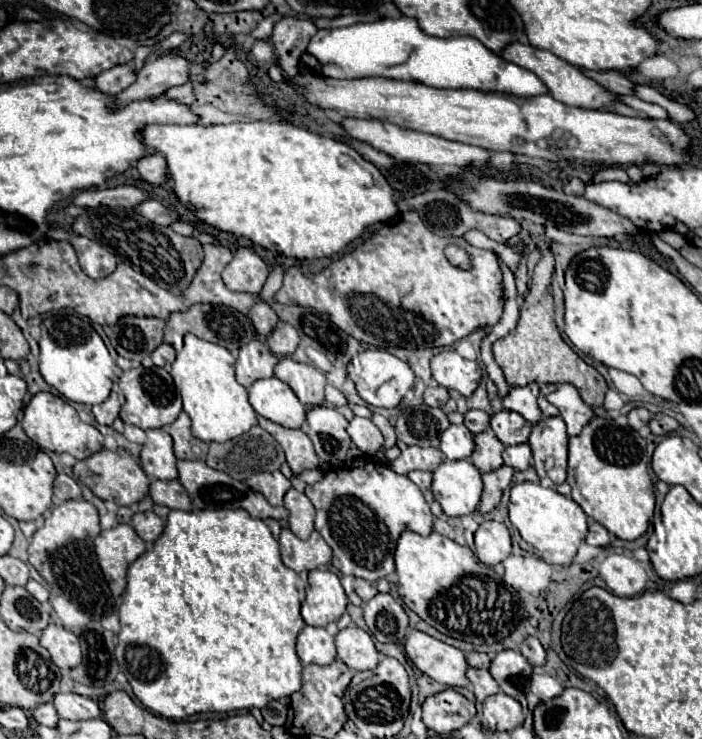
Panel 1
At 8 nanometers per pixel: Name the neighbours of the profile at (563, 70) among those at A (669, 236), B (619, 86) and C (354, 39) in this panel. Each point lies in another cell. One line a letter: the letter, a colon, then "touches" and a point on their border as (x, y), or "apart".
A: apart
B: touches (596, 82)
C: touches (525, 68)

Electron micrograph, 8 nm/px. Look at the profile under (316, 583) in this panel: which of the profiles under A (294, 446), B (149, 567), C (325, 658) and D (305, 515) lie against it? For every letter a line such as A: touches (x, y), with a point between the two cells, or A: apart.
A: apart
B: touches (303, 600)
C: touches (316, 626)
D: apart

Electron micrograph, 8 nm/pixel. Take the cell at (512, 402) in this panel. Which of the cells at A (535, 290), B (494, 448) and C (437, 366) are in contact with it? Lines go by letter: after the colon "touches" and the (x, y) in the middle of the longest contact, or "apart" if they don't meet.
A: touches (527, 384)
B: apart
C: apart

